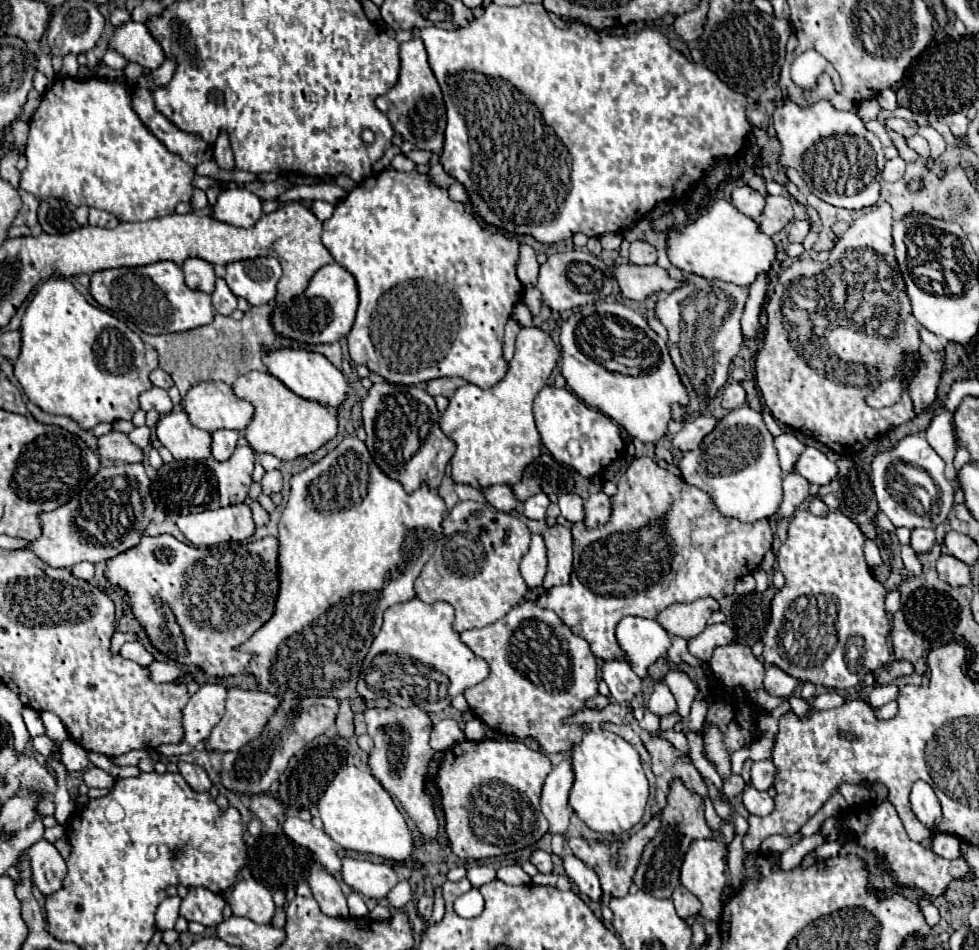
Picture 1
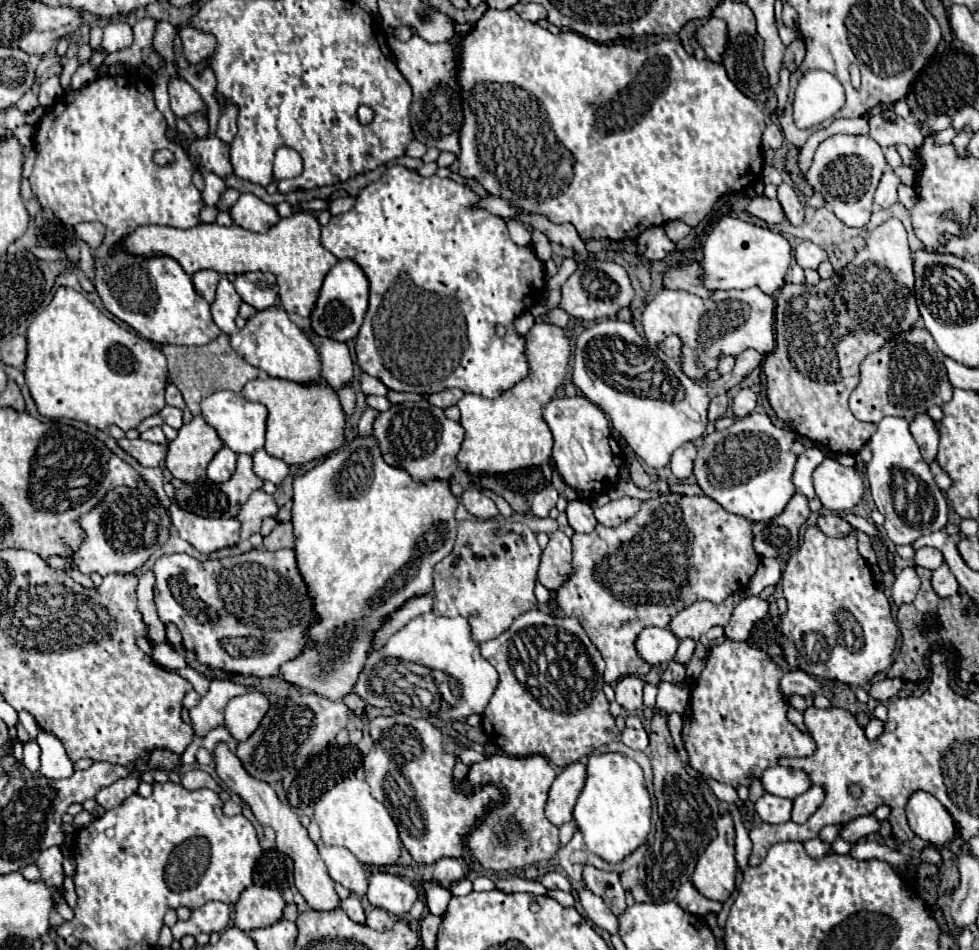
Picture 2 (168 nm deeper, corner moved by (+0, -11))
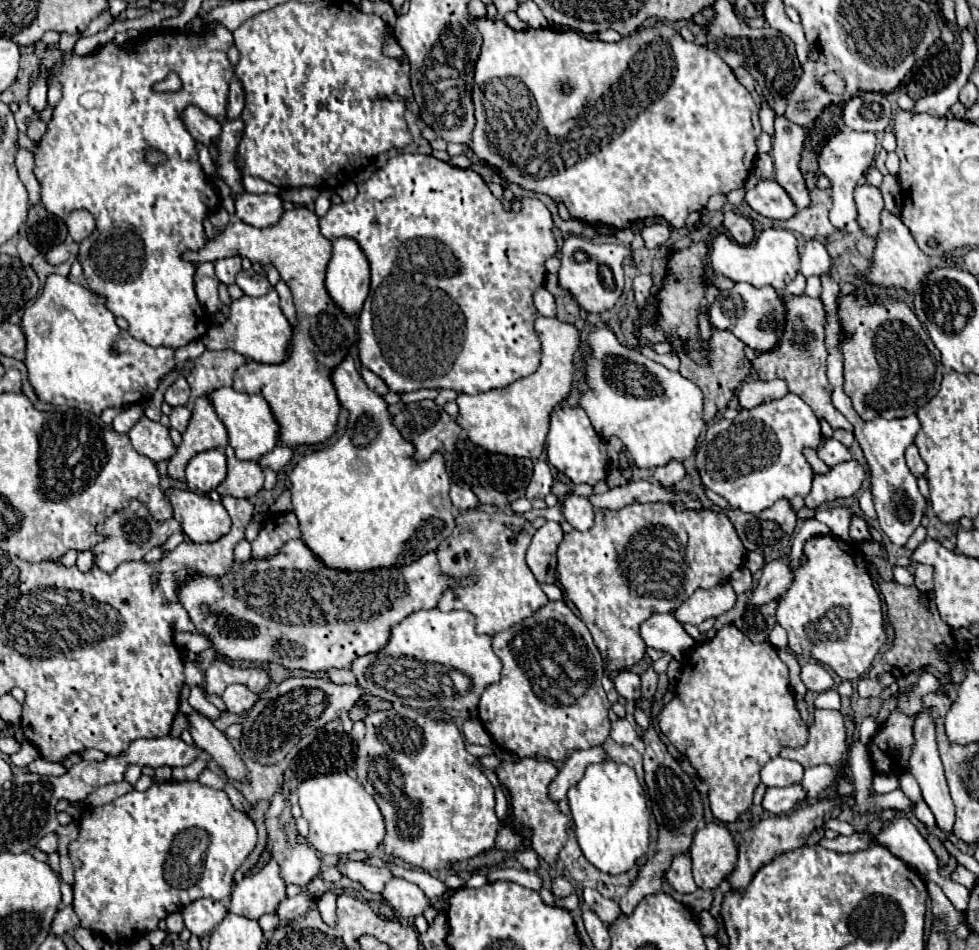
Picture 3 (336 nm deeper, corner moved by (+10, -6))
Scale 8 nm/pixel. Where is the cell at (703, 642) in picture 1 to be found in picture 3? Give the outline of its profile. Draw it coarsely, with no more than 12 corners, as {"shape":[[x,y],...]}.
{"shape":[[781,560],[763,568],[747,608],[783,596],[793,580],[791,568]]}

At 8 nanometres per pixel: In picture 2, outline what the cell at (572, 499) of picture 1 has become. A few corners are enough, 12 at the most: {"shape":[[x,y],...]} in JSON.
{"shape":[[585,501],[567,505],[569,525],[591,533],[597,525],[593,507]]}

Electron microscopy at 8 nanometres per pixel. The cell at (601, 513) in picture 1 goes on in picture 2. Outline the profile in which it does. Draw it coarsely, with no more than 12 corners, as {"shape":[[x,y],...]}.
{"shape":[[621,497],[595,507],[601,525],[617,527],[639,511],[641,501]]}

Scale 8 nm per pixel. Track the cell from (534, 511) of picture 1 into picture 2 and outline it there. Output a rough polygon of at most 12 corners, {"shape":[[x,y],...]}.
{"shape":[[547,485],[533,497],[531,511],[549,517],[557,503],[557,489]]}

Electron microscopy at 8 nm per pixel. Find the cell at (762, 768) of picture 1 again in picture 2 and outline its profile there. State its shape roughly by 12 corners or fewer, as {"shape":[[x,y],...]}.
{"shape":[[765,769],[767,793],[795,799],[811,787],[809,775],[797,769]]}

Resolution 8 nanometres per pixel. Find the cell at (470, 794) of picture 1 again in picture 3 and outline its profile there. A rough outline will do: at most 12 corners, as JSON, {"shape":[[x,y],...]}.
{"shape":[[541,758],[501,762],[511,824],[531,830],[531,848],[553,864],[569,816],[547,786],[555,764]]}

